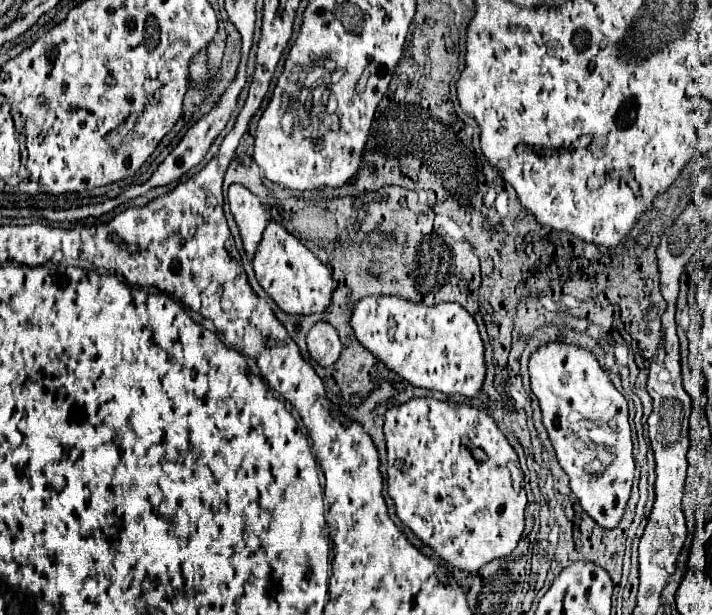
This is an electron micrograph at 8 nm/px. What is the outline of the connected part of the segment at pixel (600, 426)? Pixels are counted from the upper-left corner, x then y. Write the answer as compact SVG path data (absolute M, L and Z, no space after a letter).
M548 344L530 356L530 386L540 400L542 422L548 430L558 462L570 476L570 488L578 496L584 512L594 518L608 520L608 508L626 508L634 478L632 440L628 424L628 402L612 386L608 374L600 368L592 352L572 344Z

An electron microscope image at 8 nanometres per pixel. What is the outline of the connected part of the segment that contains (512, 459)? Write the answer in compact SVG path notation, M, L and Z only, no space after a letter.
M414 398L414 400L404 402L402 406L392 406L386 412L384 436L386 436L386 442L388 442L388 494L396 504L396 516L426 546L430 546L444 562L448 562L450 566L456 566L456 568L460 568L460 570L464 570L468 574L474 574L484 564L488 564L488 562L492 562L496 558L508 556L518 546L522 530L524 530L524 508L526 508L526 492L524 492L524 488L516 490L514 480L512 480L512 472L518 470L518 456L516 456L514 448L508 444L506 436L498 430L496 422L486 412L482 412L478 408L472 408L472 406L464 406L464 404L458 406L458 404L452 404L452 402L440 402L440 400L434 400L434 398Z

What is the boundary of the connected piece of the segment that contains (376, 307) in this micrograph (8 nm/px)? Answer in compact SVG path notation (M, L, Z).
M370 296L354 306L352 328L364 348L414 386L466 398L476 398L482 392L486 348L478 324L460 304L420 306L396 296Z

